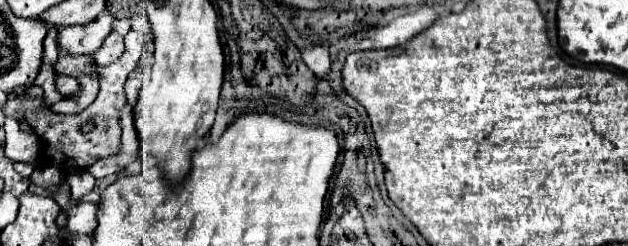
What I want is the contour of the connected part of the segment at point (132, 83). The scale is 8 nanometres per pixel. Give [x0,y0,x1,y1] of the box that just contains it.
[127,76,143,108]

